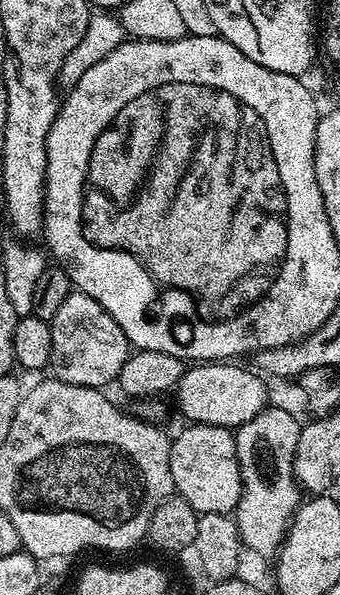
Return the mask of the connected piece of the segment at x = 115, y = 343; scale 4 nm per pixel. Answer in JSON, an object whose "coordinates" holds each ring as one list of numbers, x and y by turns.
{"coordinates":[[73,291,62,302,58,314,50,321,52,326,52,359,50,361,50,372,55,379,62,382,70,382,74,386,86,386,87,388,107,389,107,384,117,379,122,366,128,361,130,345,126,334,86,294]]}

